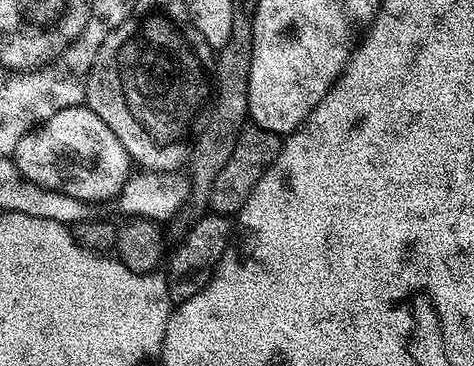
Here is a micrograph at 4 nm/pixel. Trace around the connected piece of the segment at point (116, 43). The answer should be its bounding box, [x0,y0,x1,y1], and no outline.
[84,17,185,171]

